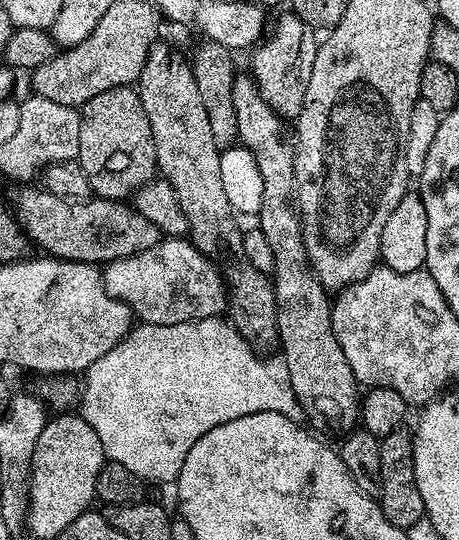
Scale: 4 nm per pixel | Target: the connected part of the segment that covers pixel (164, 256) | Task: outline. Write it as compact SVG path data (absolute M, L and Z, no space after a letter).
M165 238L151 250L143 250L134 256L119 258L118 260L113 260L111 263L104 265L103 275L105 277L105 288L115 297L115 299L123 301L123 303L129 307L130 312L135 314L138 321L147 324L186 324L192 320L206 320L212 316L221 316L227 308L227 285L225 283L225 278L222 269L220 267L216 268L213 264L216 263L214 263L210 257L206 256L205 253L200 252L188 239Z

